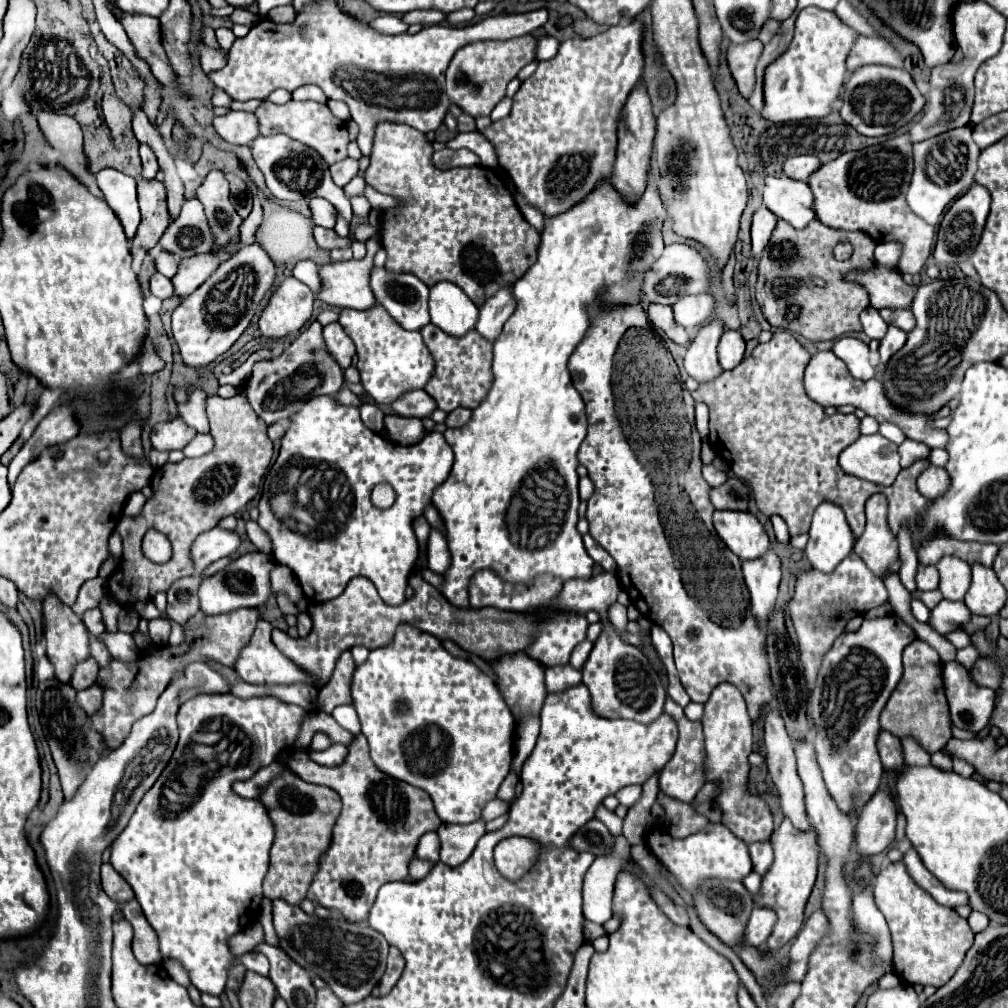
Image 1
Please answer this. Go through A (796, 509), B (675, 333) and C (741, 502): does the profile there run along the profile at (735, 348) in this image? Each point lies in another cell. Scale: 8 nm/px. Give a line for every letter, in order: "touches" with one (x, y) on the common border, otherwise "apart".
A: touches (735, 366)
B: apart
C: apart

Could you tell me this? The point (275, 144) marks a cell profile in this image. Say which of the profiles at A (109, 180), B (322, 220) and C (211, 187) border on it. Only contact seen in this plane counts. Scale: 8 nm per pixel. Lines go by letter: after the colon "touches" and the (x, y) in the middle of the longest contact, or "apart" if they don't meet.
A: apart
B: touches (325, 199)
C: apart

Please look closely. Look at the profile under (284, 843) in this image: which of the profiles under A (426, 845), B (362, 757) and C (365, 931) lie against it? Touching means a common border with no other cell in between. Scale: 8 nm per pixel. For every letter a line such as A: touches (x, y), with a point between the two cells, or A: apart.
A: apart
B: touches (333, 824)
C: touches (286, 901)

